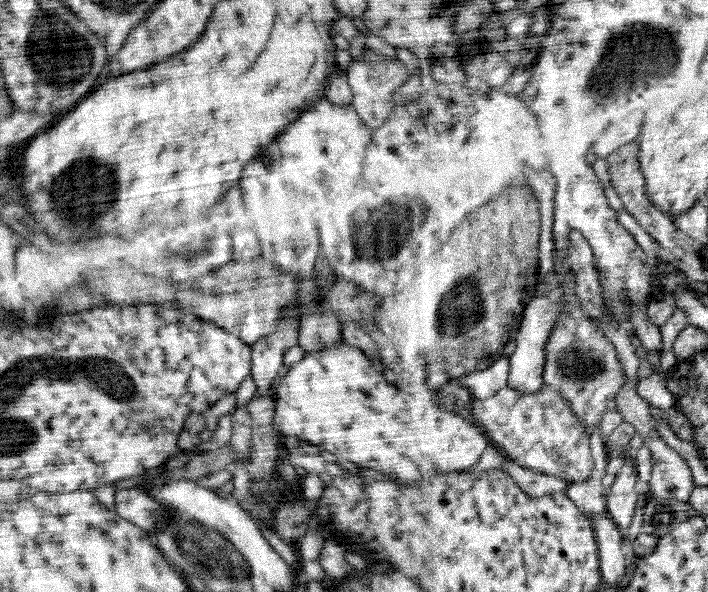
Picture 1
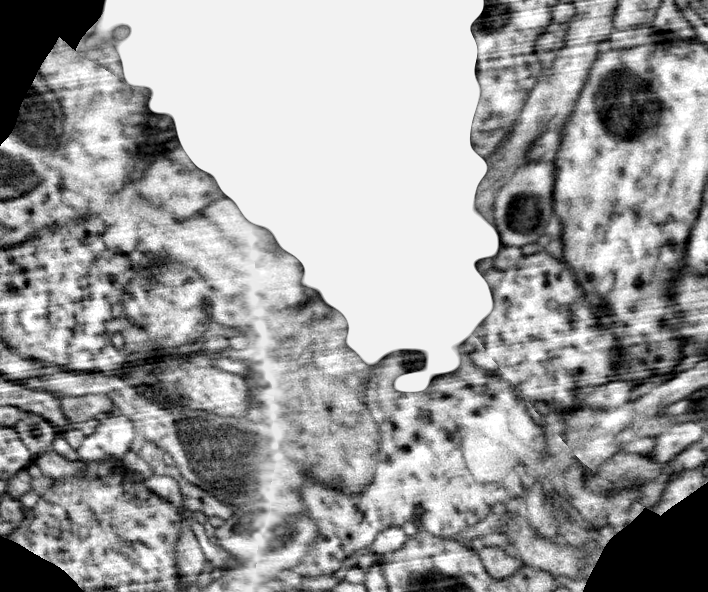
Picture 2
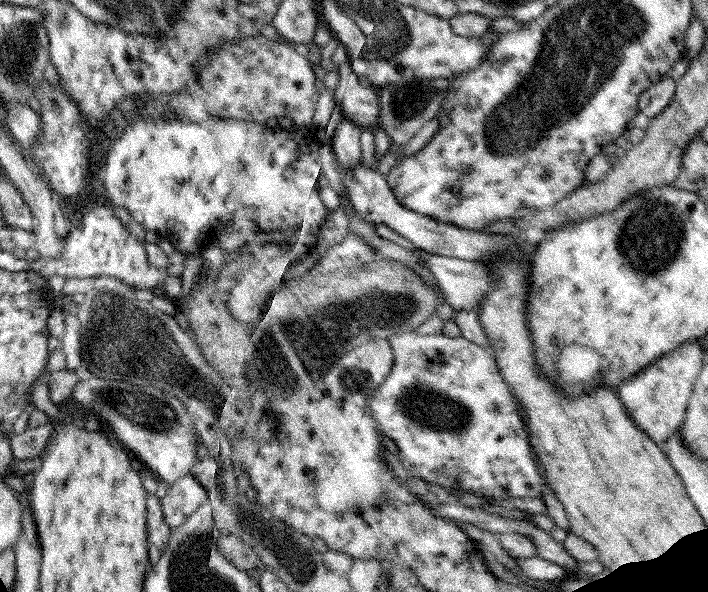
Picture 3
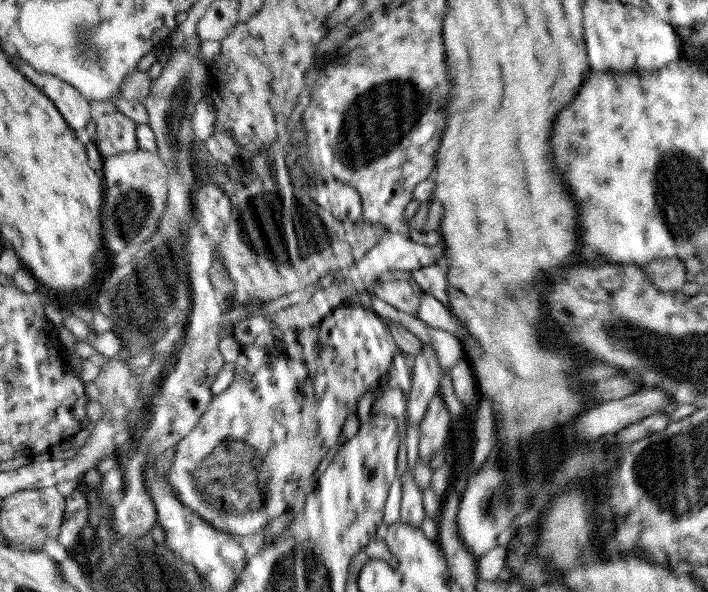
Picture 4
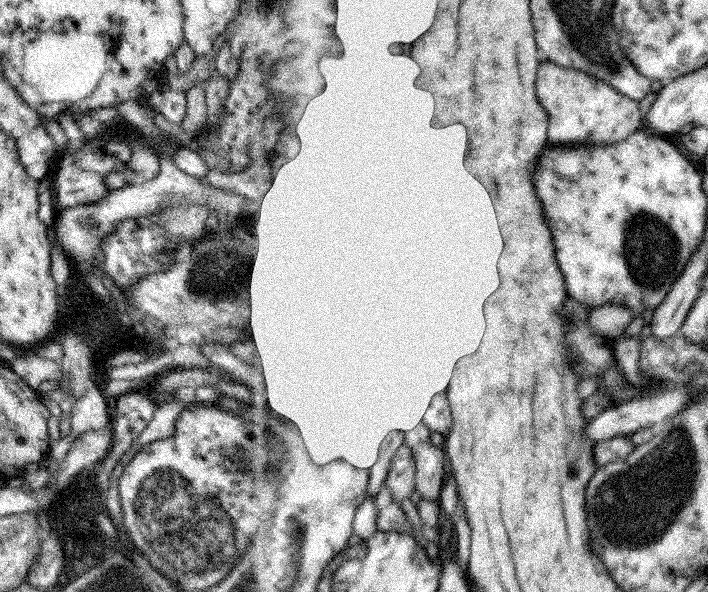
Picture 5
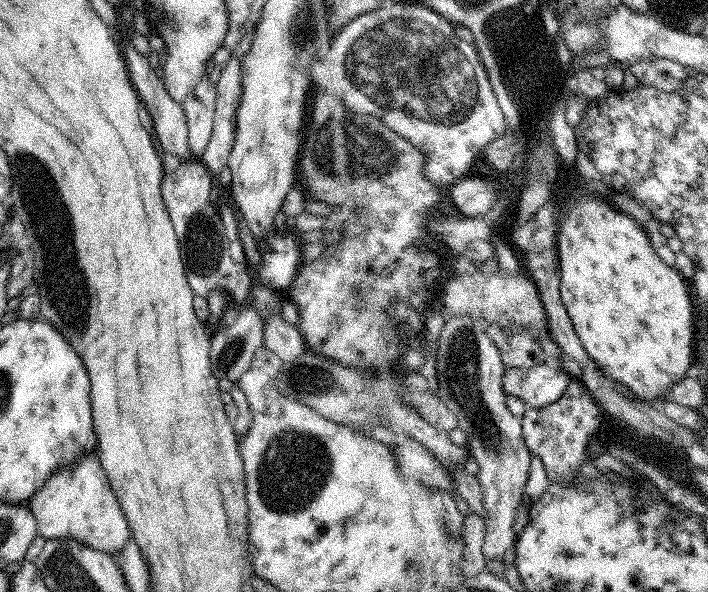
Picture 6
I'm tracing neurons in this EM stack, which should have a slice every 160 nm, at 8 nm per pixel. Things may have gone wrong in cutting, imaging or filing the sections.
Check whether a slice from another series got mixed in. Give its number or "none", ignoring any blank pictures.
none

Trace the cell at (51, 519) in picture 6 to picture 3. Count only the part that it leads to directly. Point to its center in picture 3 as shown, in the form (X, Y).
(658, 398)

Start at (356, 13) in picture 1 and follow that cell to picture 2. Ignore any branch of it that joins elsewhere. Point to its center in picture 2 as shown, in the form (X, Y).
(679, 436)

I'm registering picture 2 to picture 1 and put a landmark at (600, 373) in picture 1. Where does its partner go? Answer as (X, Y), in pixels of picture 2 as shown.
(194, 458)

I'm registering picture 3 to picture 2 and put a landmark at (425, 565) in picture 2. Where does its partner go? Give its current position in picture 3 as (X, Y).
(217, 558)

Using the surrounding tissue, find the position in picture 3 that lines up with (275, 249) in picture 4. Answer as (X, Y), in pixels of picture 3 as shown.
(264, 348)

